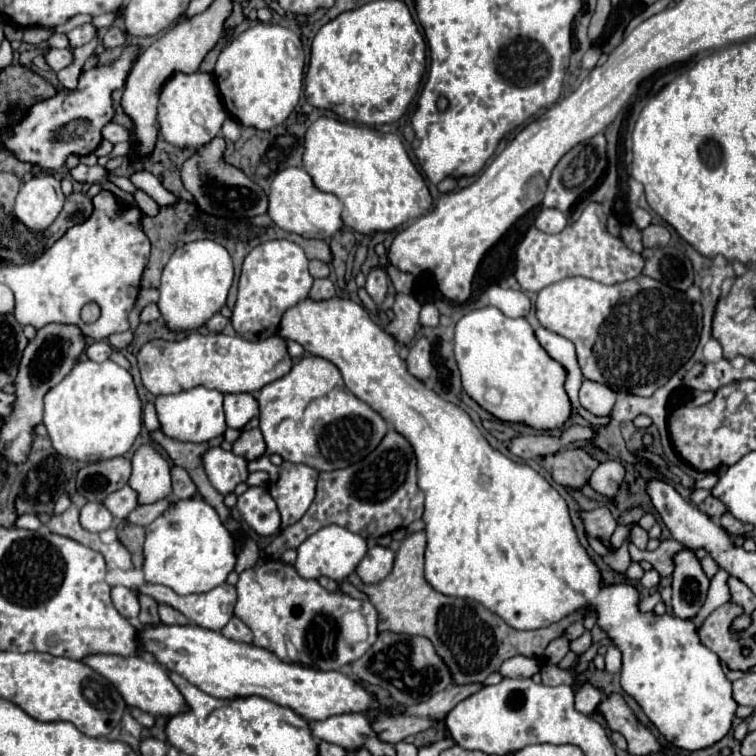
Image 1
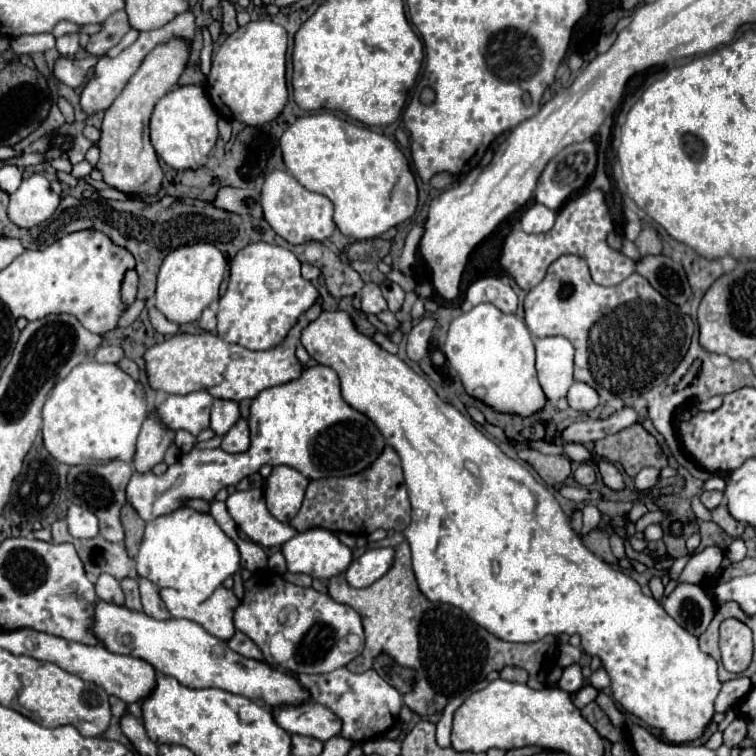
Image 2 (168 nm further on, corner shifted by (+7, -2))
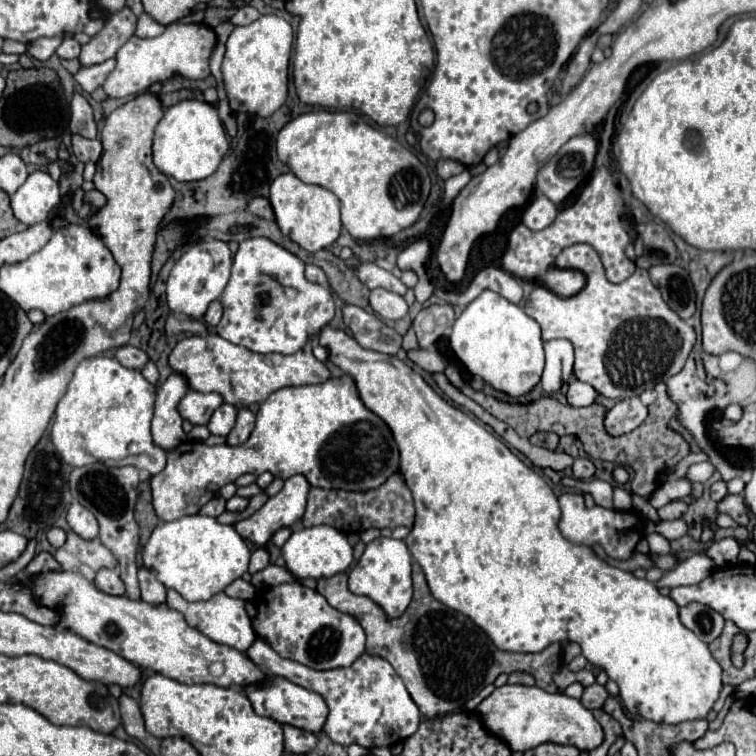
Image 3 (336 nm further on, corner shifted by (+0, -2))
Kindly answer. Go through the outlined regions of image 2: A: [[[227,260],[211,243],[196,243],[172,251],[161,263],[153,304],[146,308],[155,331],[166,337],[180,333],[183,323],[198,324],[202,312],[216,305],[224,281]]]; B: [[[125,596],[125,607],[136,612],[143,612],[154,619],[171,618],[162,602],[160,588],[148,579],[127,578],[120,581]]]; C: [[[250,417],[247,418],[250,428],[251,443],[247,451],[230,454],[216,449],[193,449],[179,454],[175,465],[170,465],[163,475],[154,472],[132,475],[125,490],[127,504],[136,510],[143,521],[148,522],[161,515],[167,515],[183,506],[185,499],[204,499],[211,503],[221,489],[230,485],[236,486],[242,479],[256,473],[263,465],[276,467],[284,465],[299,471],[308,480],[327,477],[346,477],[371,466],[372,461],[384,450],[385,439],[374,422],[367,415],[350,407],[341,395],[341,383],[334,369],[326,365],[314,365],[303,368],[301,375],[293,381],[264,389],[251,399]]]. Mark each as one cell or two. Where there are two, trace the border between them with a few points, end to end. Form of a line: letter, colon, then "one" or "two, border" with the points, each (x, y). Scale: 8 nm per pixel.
A: two, border (152, 304), (169, 320), (181, 327)
B: two, border (138, 579), (139, 595), (143, 611)
C: one

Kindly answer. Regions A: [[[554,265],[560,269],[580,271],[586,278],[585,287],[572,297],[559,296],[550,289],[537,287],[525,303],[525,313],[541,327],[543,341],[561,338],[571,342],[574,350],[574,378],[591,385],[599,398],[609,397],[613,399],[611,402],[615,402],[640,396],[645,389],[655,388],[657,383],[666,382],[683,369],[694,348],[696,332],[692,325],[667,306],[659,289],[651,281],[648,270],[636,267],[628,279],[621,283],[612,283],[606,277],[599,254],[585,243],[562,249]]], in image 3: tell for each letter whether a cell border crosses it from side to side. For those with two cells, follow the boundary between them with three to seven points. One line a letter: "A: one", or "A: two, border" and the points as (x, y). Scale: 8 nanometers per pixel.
A: one

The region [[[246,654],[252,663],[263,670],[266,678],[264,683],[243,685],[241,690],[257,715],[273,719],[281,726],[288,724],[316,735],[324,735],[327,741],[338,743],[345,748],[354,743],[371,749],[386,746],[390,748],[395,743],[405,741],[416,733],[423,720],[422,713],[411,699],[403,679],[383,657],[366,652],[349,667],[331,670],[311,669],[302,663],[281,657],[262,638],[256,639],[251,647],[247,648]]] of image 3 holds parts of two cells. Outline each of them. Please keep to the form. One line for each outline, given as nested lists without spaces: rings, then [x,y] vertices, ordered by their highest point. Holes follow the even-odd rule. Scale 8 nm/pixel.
[[[258,638],[247,648],[247,658],[251,659],[265,676],[281,676],[295,685],[315,691],[323,697],[329,709],[321,735],[348,748],[352,743],[371,749],[372,747],[392,747],[416,733],[421,723],[422,713],[415,705],[403,679],[397,675],[389,661],[363,653],[353,664],[345,668],[318,670],[302,663],[281,657],[266,640]]]
[[[266,676],[264,683],[243,685],[241,690],[251,702],[251,707],[257,715],[273,719],[281,726],[288,724],[321,735],[329,709],[319,693],[295,685],[281,676]]]

